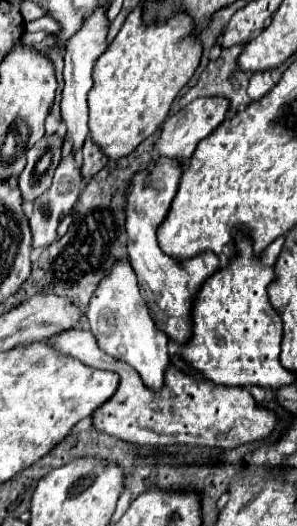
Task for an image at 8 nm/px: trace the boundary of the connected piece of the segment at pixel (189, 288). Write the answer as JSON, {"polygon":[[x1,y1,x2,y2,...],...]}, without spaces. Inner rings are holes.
{"polygon":[[154,161,152,167,140,171,130,181,130,189,126,193,126,233,128,233,128,259,138,275,140,293,150,309,156,327,162,329,170,339,178,343,186,343,190,339,190,311,192,299,200,285,218,271,220,261,216,253,200,253,200,257,192,257,192,261,172,261,156,241,156,229,162,225,168,215,170,203,176,195,178,183,182,175,180,161]]}

